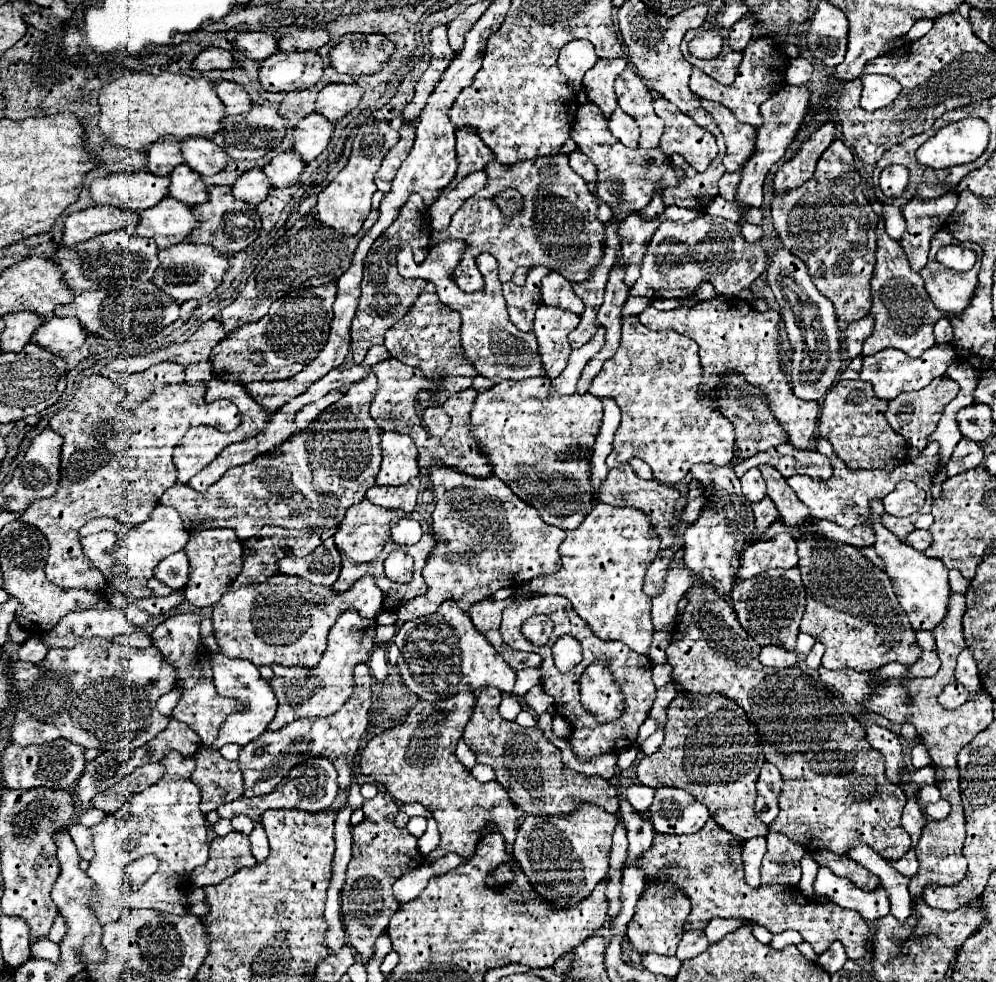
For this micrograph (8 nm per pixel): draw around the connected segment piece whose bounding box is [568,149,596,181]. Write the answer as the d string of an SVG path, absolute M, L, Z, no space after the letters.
M580 149L572 151L572 155L568 155L568 159L570 159L570 167L572 167L580 177L584 177L586 181L596 181L596 167L590 163L588 157L582 155Z

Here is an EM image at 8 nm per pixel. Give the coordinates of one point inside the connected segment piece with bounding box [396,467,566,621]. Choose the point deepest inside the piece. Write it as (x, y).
(486, 537)

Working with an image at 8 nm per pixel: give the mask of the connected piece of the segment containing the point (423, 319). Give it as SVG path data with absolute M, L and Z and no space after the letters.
M428 283L422 291L422 295L416 299L416 303L410 307L410 311L392 327L386 331L386 349L392 357L400 359L406 365L416 365L422 369L424 377L430 381L438 381L440 377L450 377L442 383L444 395L437 399L430 400L426 390L421 389L417 394L418 401L424 406L443 404L448 395L464 391L472 385L472 379L466 379L464 375L474 375L472 365L464 359L464 353L460 349L460 315L440 303L436 295L436 287Z

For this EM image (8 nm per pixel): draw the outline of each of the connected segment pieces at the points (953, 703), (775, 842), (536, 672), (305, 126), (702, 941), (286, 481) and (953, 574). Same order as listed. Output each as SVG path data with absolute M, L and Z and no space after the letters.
M952 683L952 685L944 687L944 691L938 695L938 701L946 709L956 709L962 703L966 703L968 697L970 697L970 693L966 687L960 687L960 683Z
M784 833L768 835L768 851L762 859L762 883L764 885L798 885L800 859L804 847L788 839Z
M528 667L528 669L516 671L514 695L526 695L534 685L540 685L540 669Z
M310 113L304 119L300 119L298 125L294 127L292 149L304 159L304 163L308 163L326 149L332 137L332 129L334 125L320 113Z
M686 931L678 943L678 951L676 951L676 957L680 961L686 961L686 959L692 959L696 955L700 955L706 947L708 947L708 939L704 935L704 931Z
M320 413L310 429L290 437L290 441L296 441L292 447L296 455L288 455L288 441L284 441L276 451L228 469L204 493L176 483L162 495L160 503L174 507L188 531L230 527L242 541L254 537L264 525L290 529L338 527L346 509L364 499L380 469L382 451L366 449L368 421L370 415Z
M952 569L950 571L950 589L952 591L958 591L958 593L964 593L964 591L968 591L968 579L964 579L962 575L960 575L960 571L956 571L956 569Z

